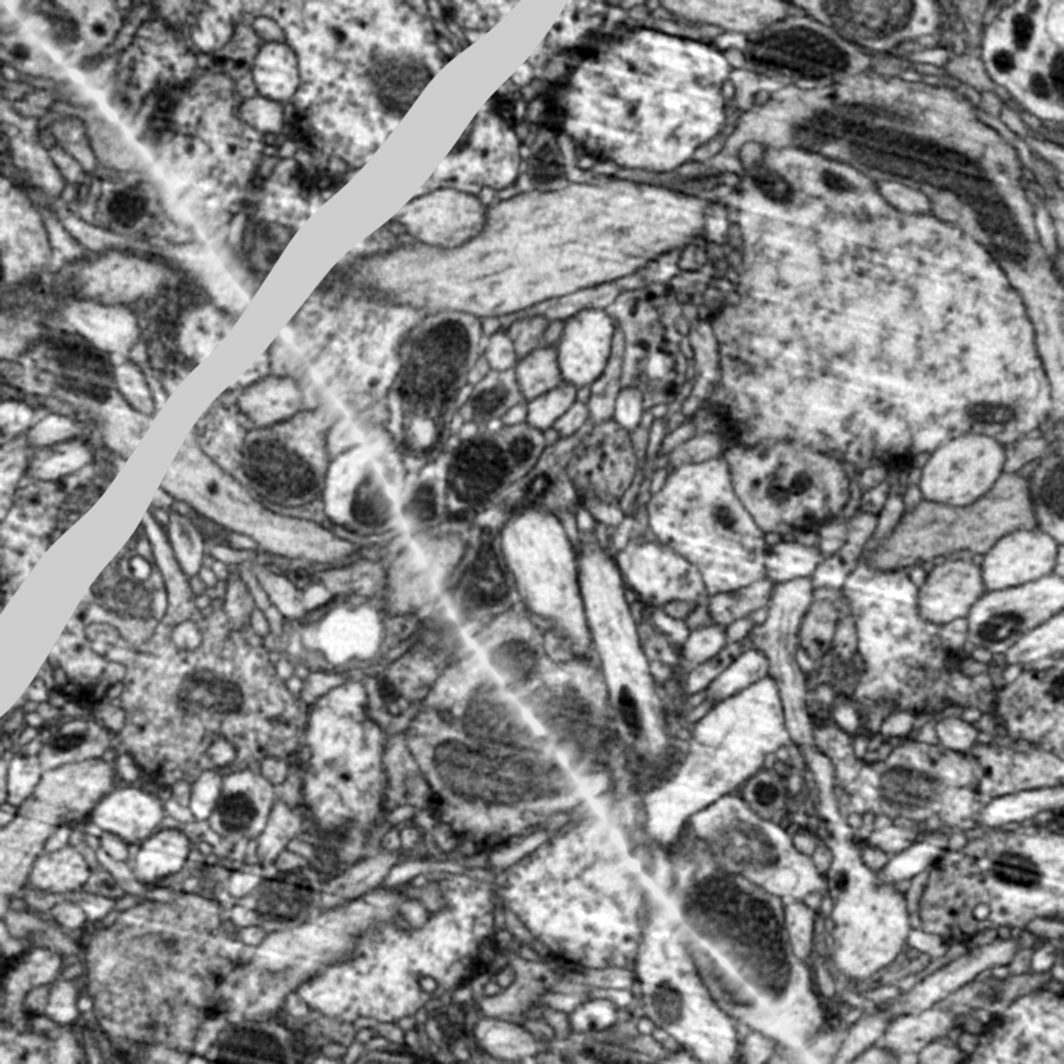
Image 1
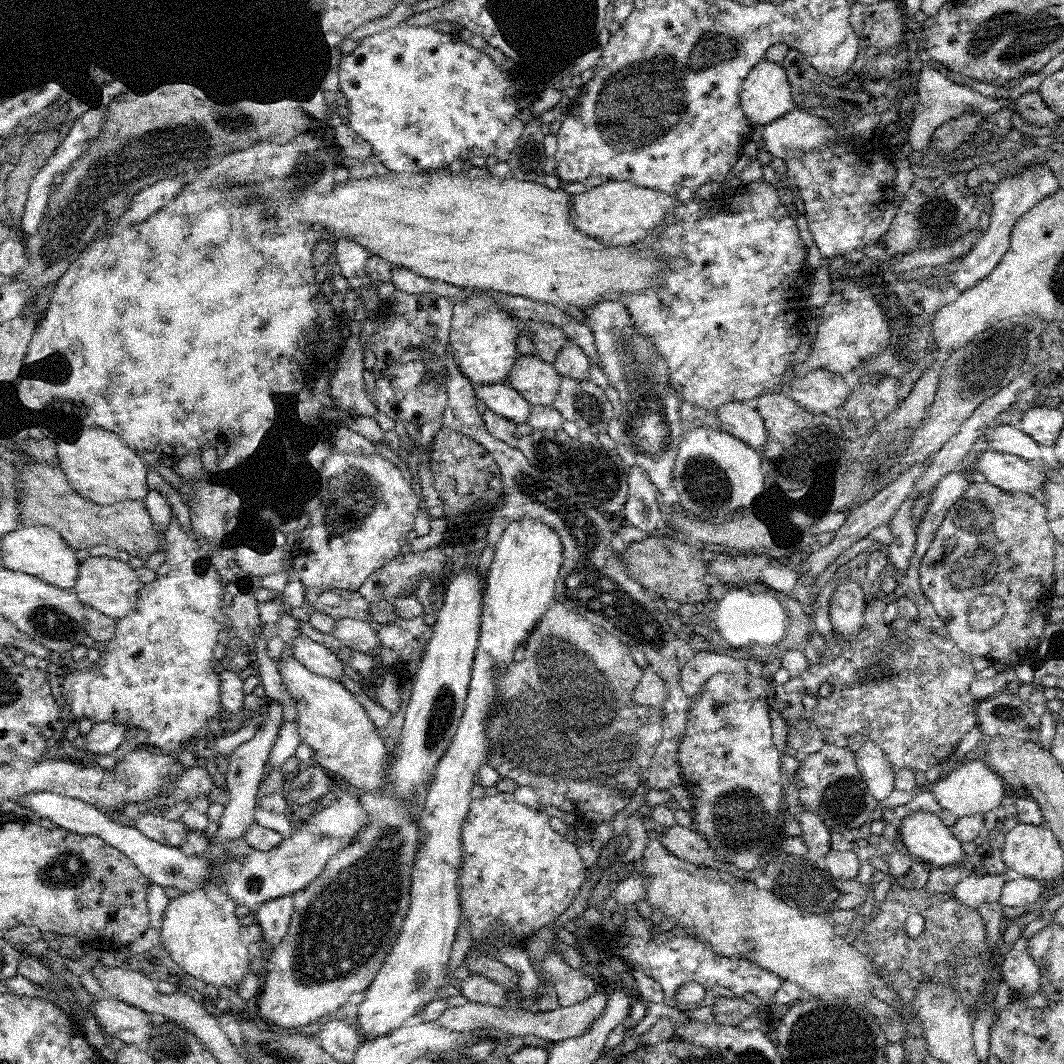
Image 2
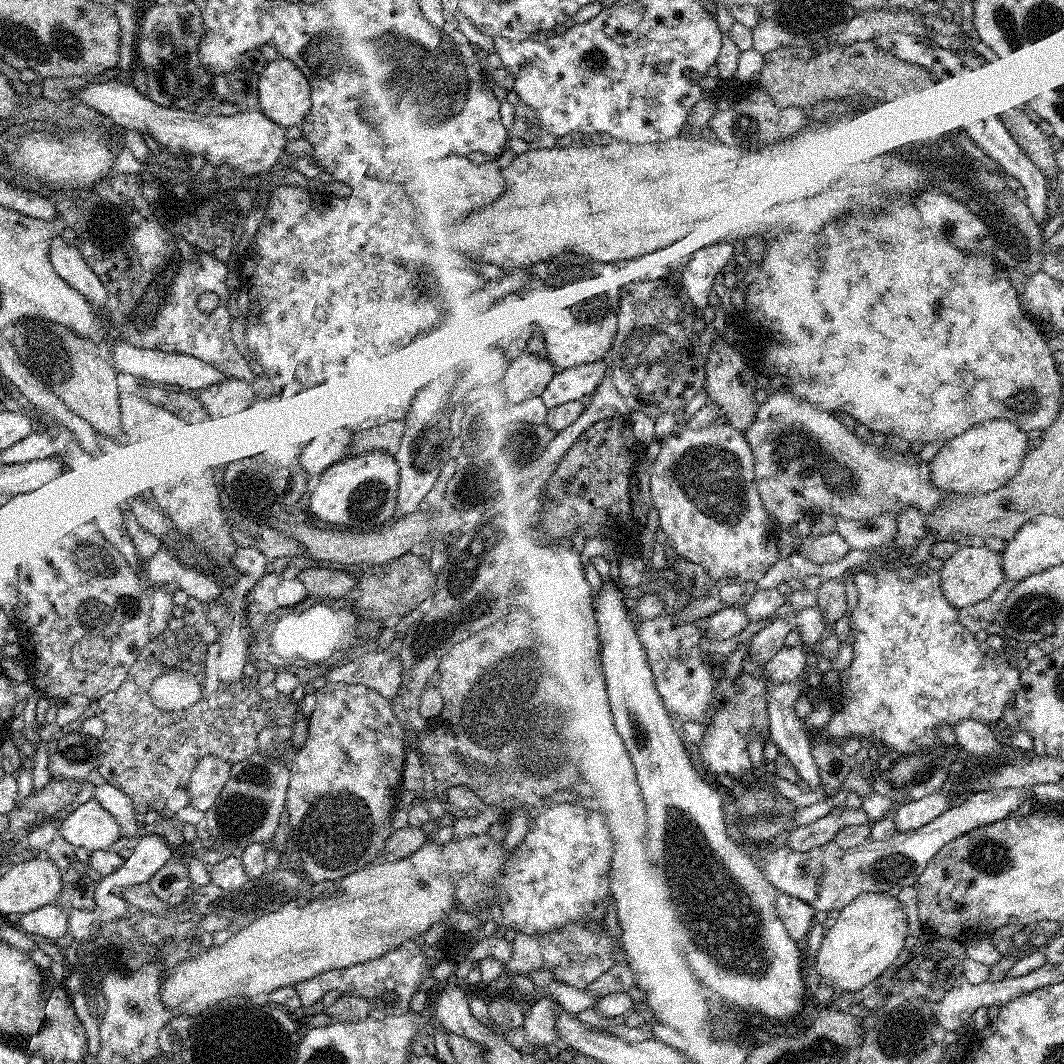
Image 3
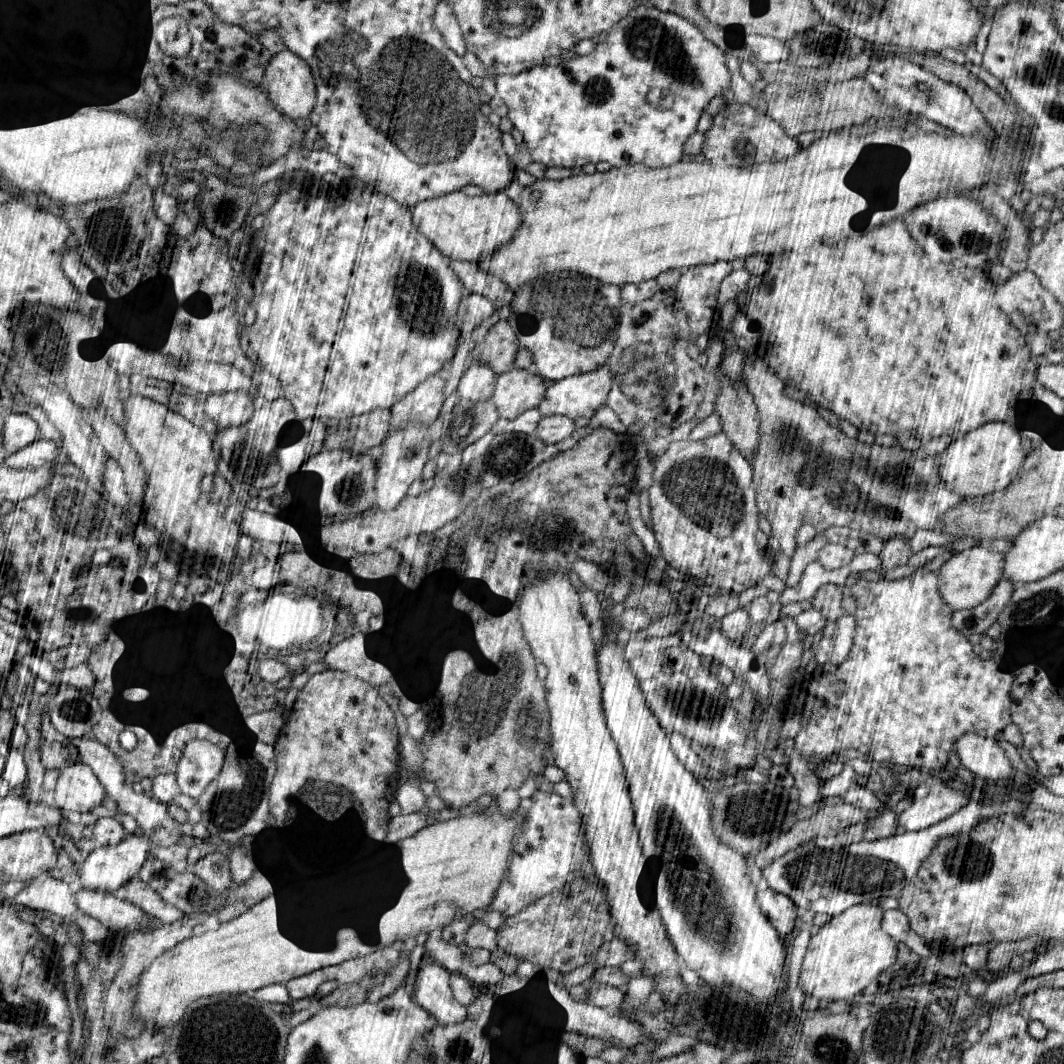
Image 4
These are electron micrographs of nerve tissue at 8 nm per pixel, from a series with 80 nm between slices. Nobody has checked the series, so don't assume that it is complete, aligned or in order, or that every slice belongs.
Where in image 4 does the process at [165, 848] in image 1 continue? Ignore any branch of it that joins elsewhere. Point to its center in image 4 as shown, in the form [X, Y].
[108, 868]

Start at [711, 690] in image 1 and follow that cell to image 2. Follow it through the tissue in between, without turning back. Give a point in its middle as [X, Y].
[308, 654]

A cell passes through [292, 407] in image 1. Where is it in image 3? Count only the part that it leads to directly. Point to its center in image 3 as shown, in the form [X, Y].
[231, 397]

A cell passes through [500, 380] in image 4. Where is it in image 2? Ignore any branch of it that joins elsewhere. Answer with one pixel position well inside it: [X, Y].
[536, 382]

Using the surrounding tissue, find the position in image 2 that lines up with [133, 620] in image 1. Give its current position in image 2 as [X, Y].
[956, 596]

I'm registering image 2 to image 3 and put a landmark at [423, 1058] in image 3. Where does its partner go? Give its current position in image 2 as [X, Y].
[652, 1050]

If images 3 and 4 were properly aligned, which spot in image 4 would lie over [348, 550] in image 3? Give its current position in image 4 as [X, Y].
[333, 536]

